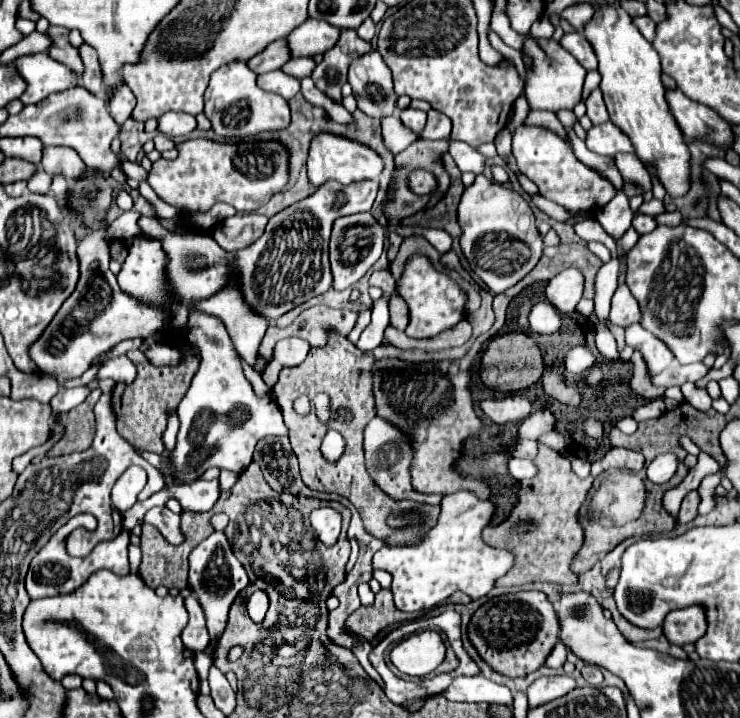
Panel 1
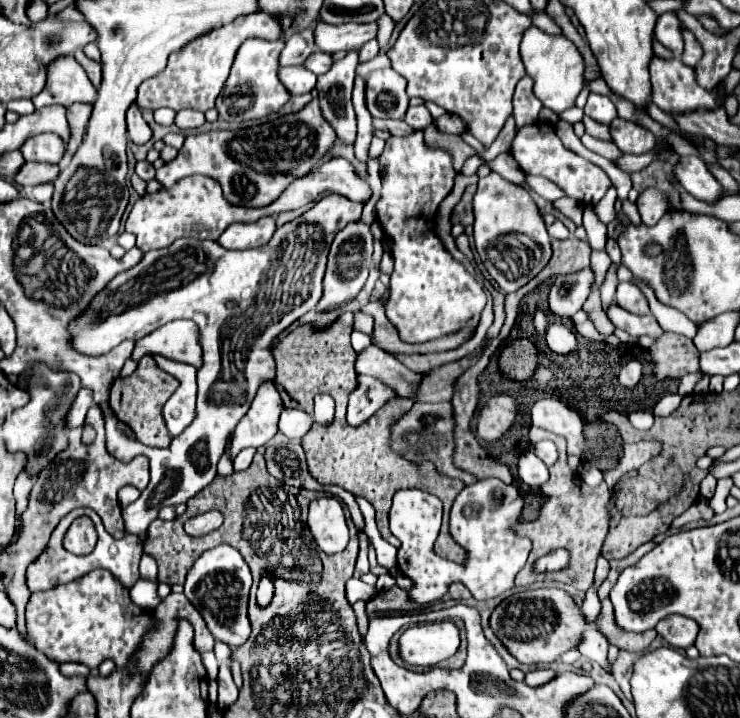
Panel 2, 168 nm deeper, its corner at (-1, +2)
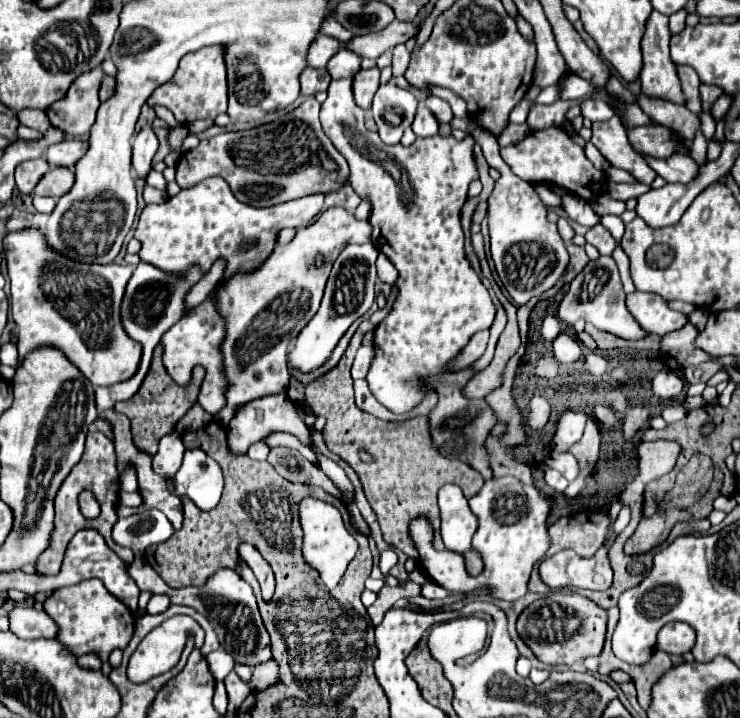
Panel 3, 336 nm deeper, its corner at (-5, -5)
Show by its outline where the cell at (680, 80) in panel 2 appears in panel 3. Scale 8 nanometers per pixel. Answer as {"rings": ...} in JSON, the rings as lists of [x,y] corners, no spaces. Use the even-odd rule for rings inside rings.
{"rings":[[[653,10],[653,14],[647,18],[645,34],[643,34],[643,40],[641,40],[641,50],[643,50],[643,68],[641,68],[641,74],[639,74],[641,88],[651,98],[663,98],[663,100],[669,100],[669,102],[675,102],[675,104],[685,104],[685,96],[681,92],[679,76],[677,76],[675,64],[669,56],[669,40],[671,40],[669,16],[663,16],[657,10]]]}

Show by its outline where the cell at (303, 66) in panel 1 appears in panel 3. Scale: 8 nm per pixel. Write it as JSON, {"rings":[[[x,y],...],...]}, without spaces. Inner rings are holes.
{"rings":[[[341,48],[331,60],[329,60],[329,66],[327,66],[329,74],[333,80],[337,78],[353,78],[353,74],[357,74],[361,70],[361,56],[351,52],[351,50],[345,50]]]}

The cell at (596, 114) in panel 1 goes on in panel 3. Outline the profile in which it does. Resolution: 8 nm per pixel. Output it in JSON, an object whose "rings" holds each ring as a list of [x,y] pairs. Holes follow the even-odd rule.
{"rings":[[[585,98],[581,102],[581,114],[585,118],[589,118],[591,122],[597,122],[597,120],[609,120],[611,116],[615,116],[615,112],[603,102],[603,100],[593,100],[593,98]]]}

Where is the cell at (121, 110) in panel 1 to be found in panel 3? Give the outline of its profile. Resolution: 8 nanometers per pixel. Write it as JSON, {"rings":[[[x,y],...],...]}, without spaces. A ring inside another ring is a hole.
{"rings":[[[145,126],[133,140],[133,170],[137,174],[137,178],[145,180],[147,174],[151,172],[151,160],[153,154],[157,152],[157,136],[153,134],[153,130],[149,126]]]}

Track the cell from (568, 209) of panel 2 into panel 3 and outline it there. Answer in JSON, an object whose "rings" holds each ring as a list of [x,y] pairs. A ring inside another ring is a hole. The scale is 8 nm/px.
{"rings":[[[601,224],[593,226],[593,228],[587,232],[587,242],[593,244],[601,254],[611,254],[611,252],[613,252],[613,246],[615,246],[613,236],[611,236]]]}

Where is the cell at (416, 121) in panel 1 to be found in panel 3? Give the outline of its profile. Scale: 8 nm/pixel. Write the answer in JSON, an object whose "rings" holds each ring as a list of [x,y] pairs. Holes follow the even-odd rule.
{"rings":[[[419,106],[417,114],[415,114],[415,122],[413,122],[413,132],[417,136],[435,136],[439,130],[439,122],[437,118],[433,118],[433,112],[427,106]]]}

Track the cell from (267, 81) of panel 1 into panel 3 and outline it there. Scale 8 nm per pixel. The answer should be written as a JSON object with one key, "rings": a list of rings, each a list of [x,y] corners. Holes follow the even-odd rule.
{"rings":[[[307,68],[301,74],[301,94],[305,96],[313,96],[315,92],[325,92],[327,86],[331,82],[331,76],[327,70],[319,70],[319,68]]]}

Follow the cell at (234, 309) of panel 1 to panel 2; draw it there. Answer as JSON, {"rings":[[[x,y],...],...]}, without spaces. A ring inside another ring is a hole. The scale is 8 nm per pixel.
{"rings":[[[265,381],[245,415],[245,419],[237,425],[231,443],[229,443],[229,459],[233,461],[237,453],[245,447],[261,447],[277,433],[277,419],[283,409],[279,391],[275,389],[273,381]]]}

